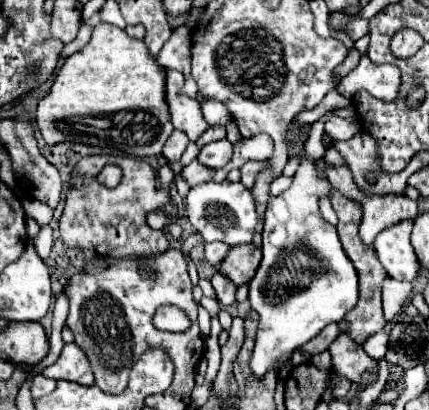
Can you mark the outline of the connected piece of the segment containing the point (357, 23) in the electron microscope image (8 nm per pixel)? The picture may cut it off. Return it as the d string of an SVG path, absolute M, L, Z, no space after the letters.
M352 19L352 21L348 23L346 31L348 31L348 35L356 41L356 39L360 39L362 35L368 33L368 21L366 21L366 19Z

